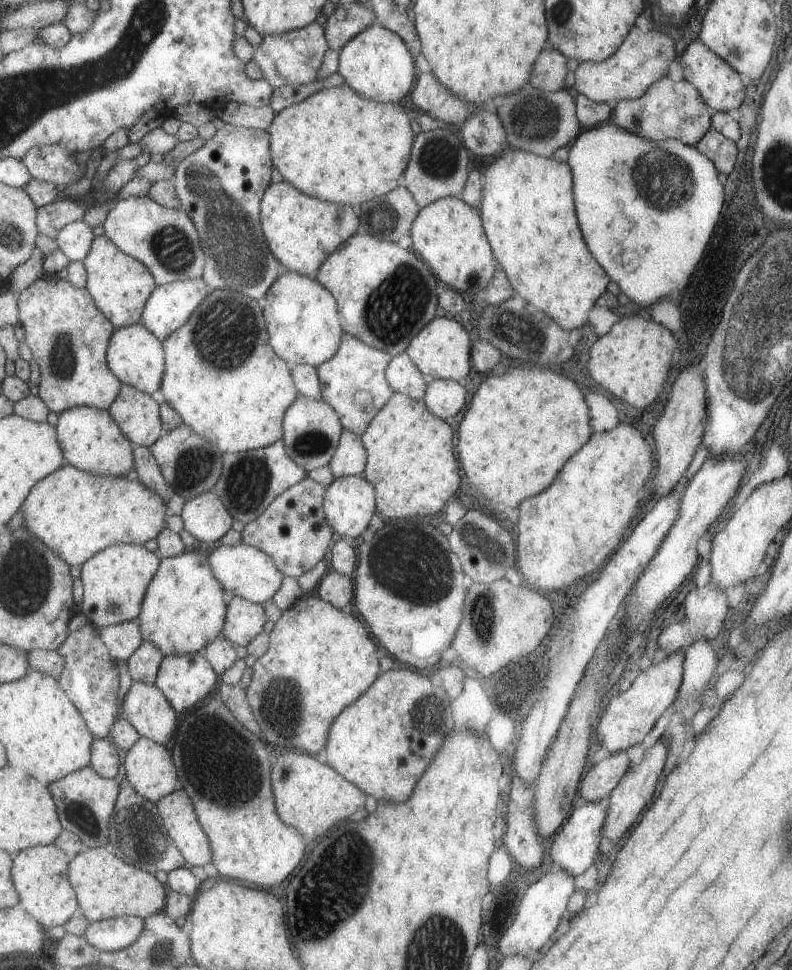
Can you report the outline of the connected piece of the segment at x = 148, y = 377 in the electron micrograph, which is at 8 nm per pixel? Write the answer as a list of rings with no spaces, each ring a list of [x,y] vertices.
[[[133,324],[116,330],[108,349],[108,362],[111,371],[121,383],[135,386],[147,394],[161,389],[166,370],[165,346],[145,324]]]

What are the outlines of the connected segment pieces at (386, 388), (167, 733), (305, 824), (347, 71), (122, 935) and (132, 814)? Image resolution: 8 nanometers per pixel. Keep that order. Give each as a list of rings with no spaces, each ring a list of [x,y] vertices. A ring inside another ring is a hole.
[[[345,333],[337,354],[319,366],[323,397],[341,416],[344,429],[361,436],[365,435],[373,420],[396,394],[387,379],[392,360],[391,354],[369,346],[357,336]]]
[[[133,682],[124,698],[123,709],[121,716],[135,726],[141,737],[155,740],[155,742],[164,746],[167,746],[173,740],[173,736],[177,732],[179,716],[172,703],[167,699],[167,696],[156,684]]]
[[[301,751],[281,754],[273,766],[273,786],[277,811],[288,826],[295,826],[309,840],[321,838],[337,822],[349,820],[367,804],[367,794],[330,765],[322,764],[315,755]]]
[[[377,22],[357,34],[340,51],[340,75],[346,85],[377,102],[404,103],[415,87],[415,60],[409,46],[399,34]]]
[[[123,916],[91,921],[83,938],[97,950],[119,952],[132,946],[144,933],[145,919]]]
[[[128,777],[121,780],[116,813],[110,821],[109,848],[128,864],[137,866],[140,870],[145,870],[150,874],[157,874],[161,871],[169,874],[173,870],[189,866],[185,856],[169,835],[157,803],[150,802],[144,795],[141,795]]]

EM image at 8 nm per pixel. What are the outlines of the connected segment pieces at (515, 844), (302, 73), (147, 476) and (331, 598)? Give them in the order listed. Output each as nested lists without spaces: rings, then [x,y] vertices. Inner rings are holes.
[[[511,768],[508,781],[511,783],[511,789],[508,796],[509,803],[503,815],[506,819],[506,830],[501,845],[506,848],[511,860],[517,862],[517,866],[531,872],[541,864],[541,852],[543,852],[543,842],[531,818],[536,780],[525,786],[517,778],[517,774],[512,774]]]
[[[313,22],[300,30],[291,30],[284,34],[265,34],[261,46],[255,47],[252,59],[261,66],[262,78],[277,90],[283,86],[308,84],[319,80],[319,70],[329,50],[326,26]]]
[[[135,445],[133,448],[133,456],[136,459],[136,466],[134,469],[134,476],[140,479],[145,486],[149,486],[151,490],[157,490],[165,502],[169,502],[173,494],[177,494],[175,490],[167,484],[163,472],[153,452],[149,447]]]
[[[331,570],[319,582],[317,593],[325,602],[329,602],[339,609],[347,610],[353,604],[353,596],[355,596],[355,586],[351,577],[342,574],[337,570]]]

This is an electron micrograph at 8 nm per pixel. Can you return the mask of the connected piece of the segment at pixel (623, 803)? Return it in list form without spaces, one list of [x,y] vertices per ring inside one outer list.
[[[667,738],[657,740],[653,745],[645,748],[641,763],[637,767],[628,768],[628,770],[619,778],[617,786],[609,794],[609,807],[605,816],[605,824],[601,828],[601,837],[606,838],[612,844],[619,842],[619,838],[633,826],[637,824],[637,818],[641,816],[641,810],[647,806],[651,800],[657,778],[663,770],[664,762],[667,758]]]

